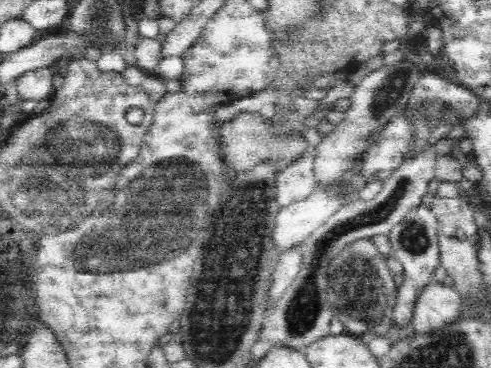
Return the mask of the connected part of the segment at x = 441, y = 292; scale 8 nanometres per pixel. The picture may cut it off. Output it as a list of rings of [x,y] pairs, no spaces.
[[[431,279],[418,293],[413,310],[411,327],[416,334],[431,335],[455,323],[464,308],[461,294],[437,280]]]

